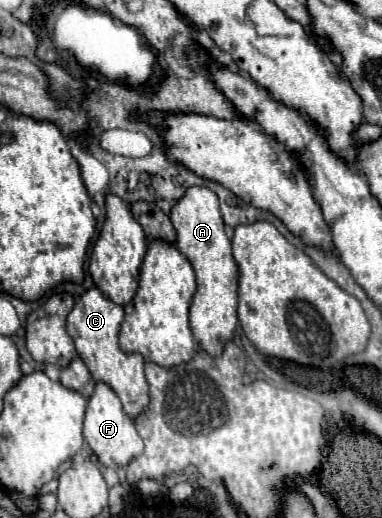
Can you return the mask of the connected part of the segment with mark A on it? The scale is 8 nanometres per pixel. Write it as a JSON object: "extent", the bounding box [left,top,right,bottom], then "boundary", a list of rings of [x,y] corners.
{"extent":[170,186,238,354],"boundary":[[[190,186],[174,204],[170,220],[176,228],[176,248],[190,260],[196,272],[196,294],[190,304],[190,328],[208,354],[220,354],[224,342],[232,340],[238,324],[238,268],[232,258],[232,242],[224,232],[218,196],[206,186]]]}

